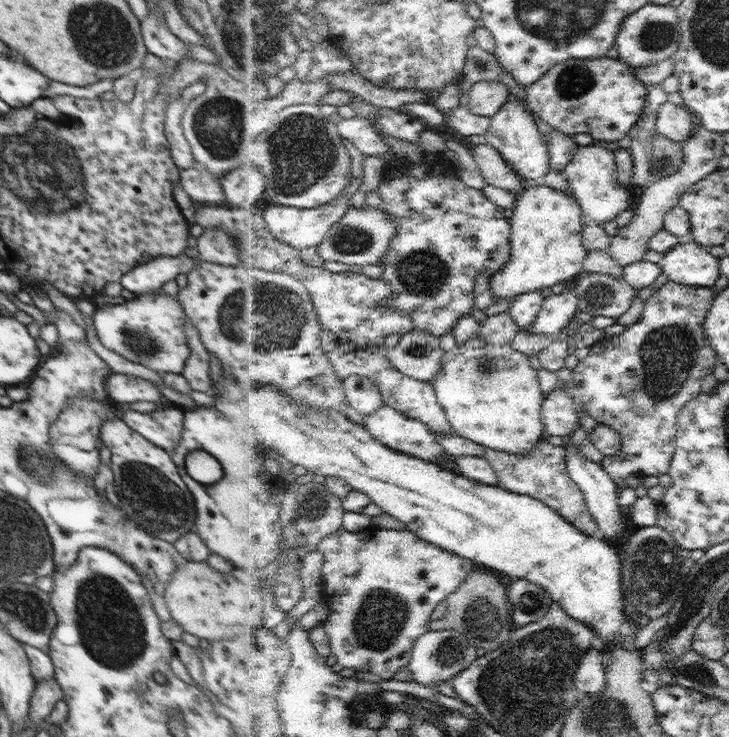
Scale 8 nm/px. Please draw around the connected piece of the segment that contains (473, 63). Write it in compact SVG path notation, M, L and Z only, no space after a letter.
M480 45L471 48L463 80L463 89L470 92L481 81L499 80L503 74L503 64L498 56Z

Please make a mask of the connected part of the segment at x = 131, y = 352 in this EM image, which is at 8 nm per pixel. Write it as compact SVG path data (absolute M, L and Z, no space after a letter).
M162 288L135 295L133 299L128 299L122 304L96 308L93 321L104 348L154 372L180 374L184 362L190 356L191 348L184 332L185 310L176 296L168 295Z

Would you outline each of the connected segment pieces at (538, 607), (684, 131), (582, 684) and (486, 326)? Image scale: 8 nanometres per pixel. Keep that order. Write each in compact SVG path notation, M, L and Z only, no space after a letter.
M518 579L509 588L513 622L520 627L531 625L543 619L552 608L555 600L541 584Z
M668 102L660 109L657 130L667 138L684 143L695 128L695 119L686 110L686 105Z
M595 647L592 652L588 652L584 664L580 666L580 676L576 678L576 682L578 688L588 696L603 694L607 690L608 676L606 676L603 647Z
M507 310L487 317L481 323L481 332L478 337L484 343L498 346L512 344L520 331L521 328L517 325L516 319L512 316L511 311Z

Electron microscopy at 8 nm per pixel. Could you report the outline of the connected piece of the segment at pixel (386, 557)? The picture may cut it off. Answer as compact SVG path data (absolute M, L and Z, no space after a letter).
M374 524L360 532L352 532L345 526L326 537L319 544L324 553L324 598L331 612L322 625L329 634L333 654L339 664L352 670L369 670L386 680L393 679L402 666L408 667L414 656L416 643L430 632L430 622L436 606L446 603L468 576L478 567L468 557L424 540L415 532L393 531Z

